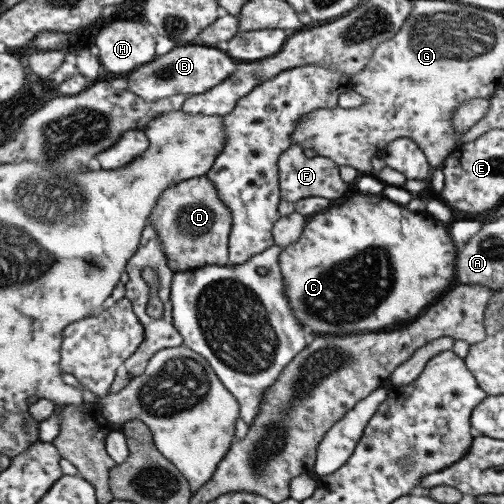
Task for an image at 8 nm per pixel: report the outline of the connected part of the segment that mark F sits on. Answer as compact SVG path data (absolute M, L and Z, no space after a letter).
M291 143L280 155L277 161L278 189L280 198L295 204L307 197L321 197L332 203L345 198L347 184L339 177L338 166L331 159L310 155L297 143Z

